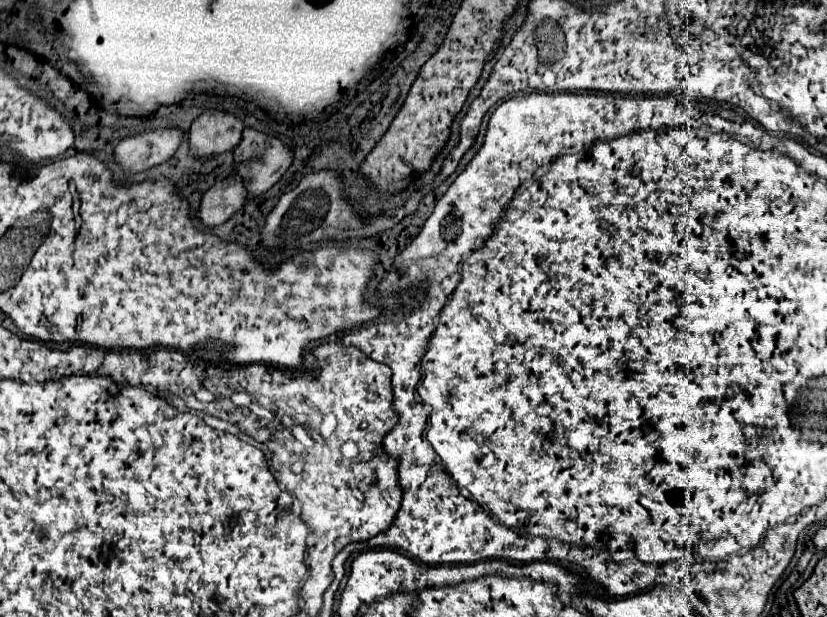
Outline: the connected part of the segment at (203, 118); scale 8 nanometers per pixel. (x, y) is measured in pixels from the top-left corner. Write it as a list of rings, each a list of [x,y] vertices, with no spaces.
[[[206,110],[190,126],[190,150],[194,156],[220,154],[236,144],[240,144],[244,122],[230,114],[218,110]]]

